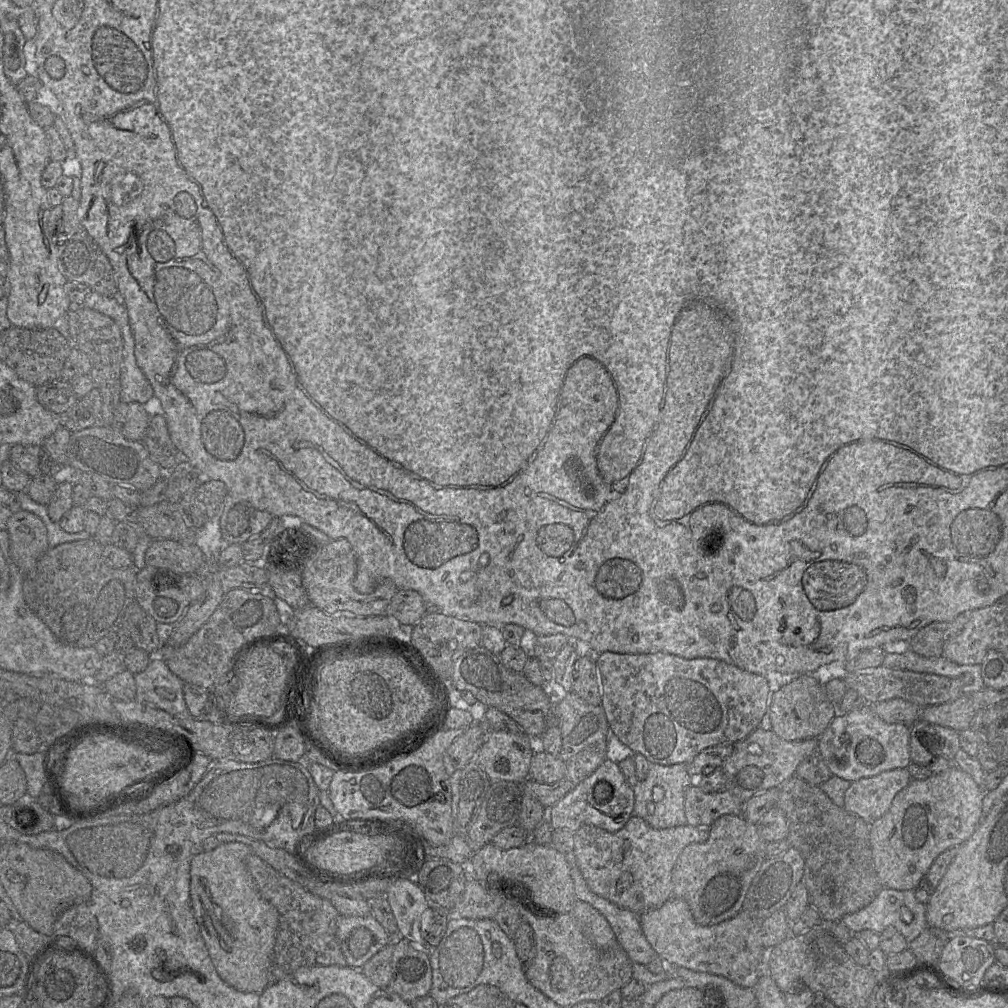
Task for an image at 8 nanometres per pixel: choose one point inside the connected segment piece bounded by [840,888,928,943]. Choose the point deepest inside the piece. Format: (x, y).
(884, 912)

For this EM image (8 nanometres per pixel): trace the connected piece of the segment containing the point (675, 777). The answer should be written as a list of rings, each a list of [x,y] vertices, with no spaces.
[[[649,764],[647,776],[633,786],[634,808],[632,815],[642,818],[656,829],[672,828],[687,823],[685,816],[685,793],[694,784],[694,779],[688,772],[687,764]]]

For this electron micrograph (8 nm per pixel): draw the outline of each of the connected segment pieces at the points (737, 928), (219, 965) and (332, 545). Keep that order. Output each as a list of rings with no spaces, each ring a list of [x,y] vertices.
[[[672,896],[661,906],[639,914],[642,932],[662,961],[675,967],[684,967],[696,972],[706,972],[723,976],[738,986],[753,989],[759,977],[767,973],[768,950],[764,949],[759,941],[759,921],[740,911],[731,919],[715,925],[701,926],[695,922],[687,903],[678,897]]]
[[[228,842],[194,855],[190,862],[190,900],[220,978],[238,991],[261,993],[269,985],[279,913],[262,898],[248,871],[246,859],[251,853],[249,845]]]
[[[344,538],[331,540],[328,544],[318,547],[300,574],[309,603],[327,614],[383,615],[398,591],[391,579],[385,579],[380,581],[371,593],[359,593],[353,587],[356,575],[355,553]]]

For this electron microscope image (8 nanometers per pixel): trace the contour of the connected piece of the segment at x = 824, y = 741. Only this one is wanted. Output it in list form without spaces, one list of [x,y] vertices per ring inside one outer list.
[[[865,703],[848,713],[838,713],[817,738],[816,752],[826,762],[832,776],[848,782],[855,782],[887,770],[908,767],[911,763],[909,742],[910,726],[902,723],[885,722],[874,713],[870,704]]]

